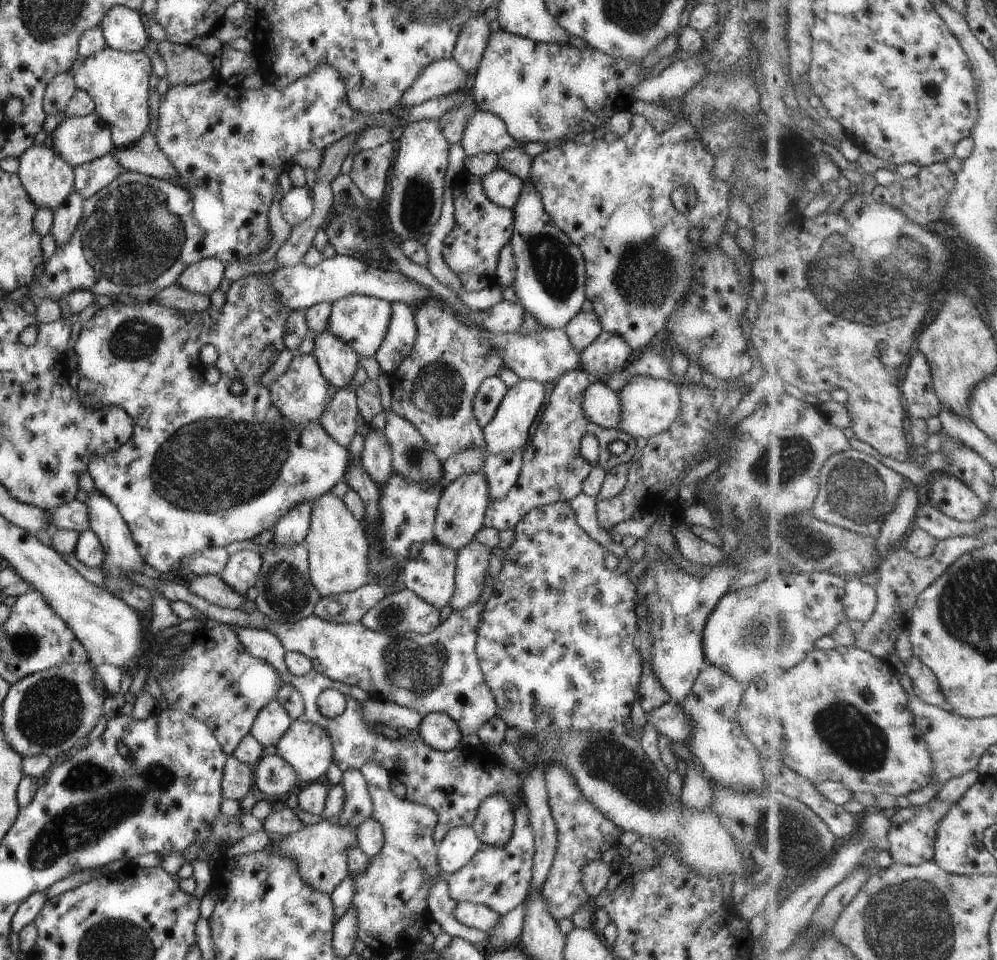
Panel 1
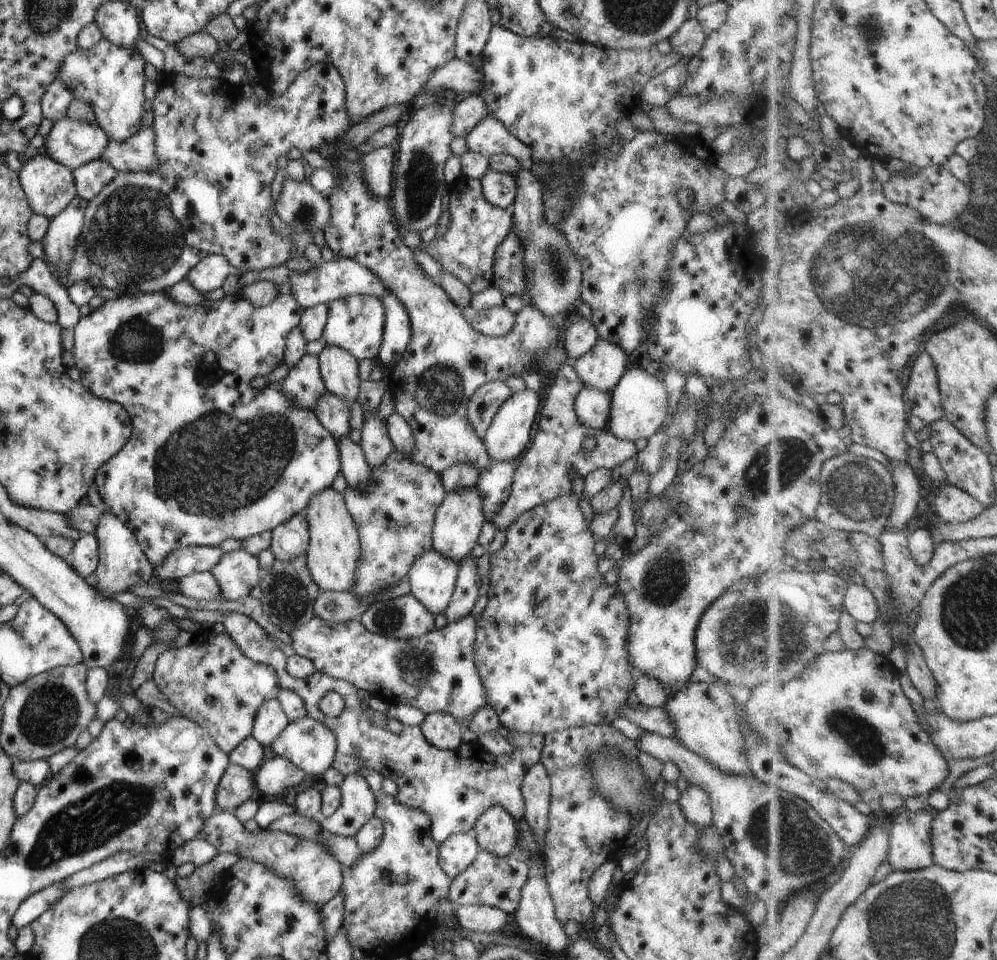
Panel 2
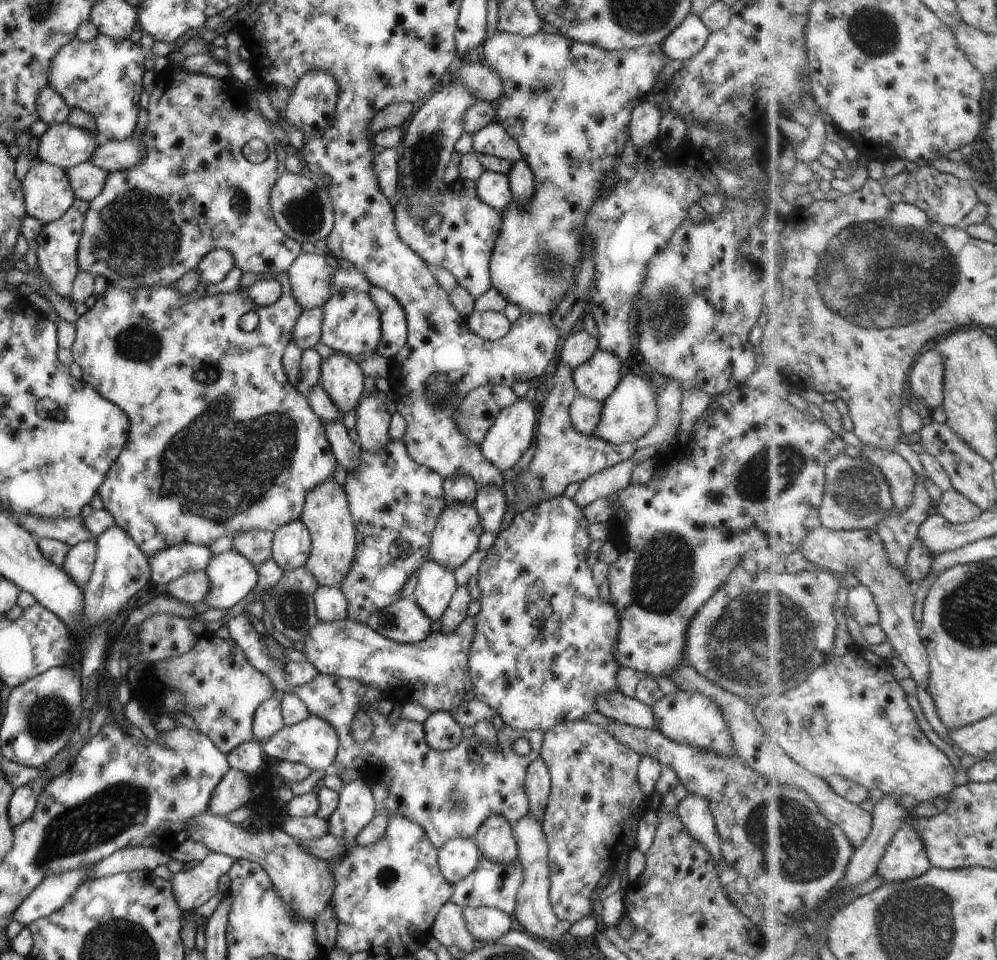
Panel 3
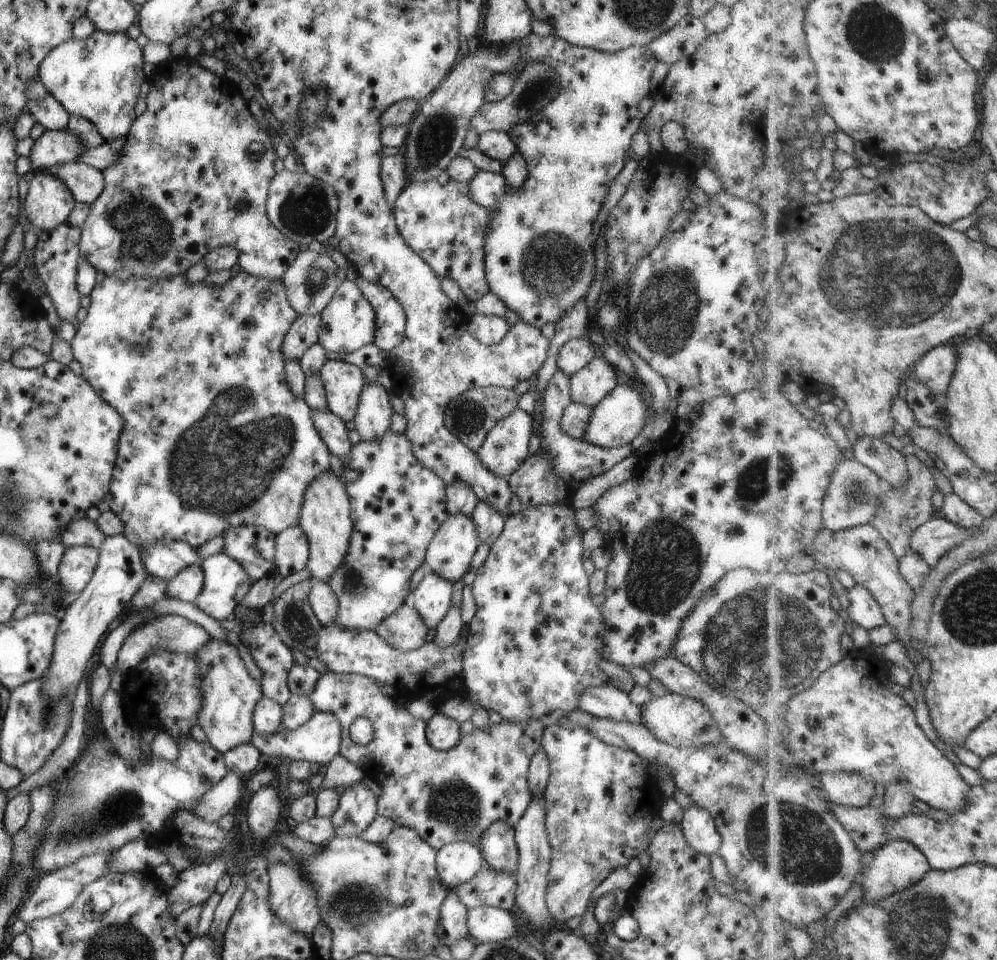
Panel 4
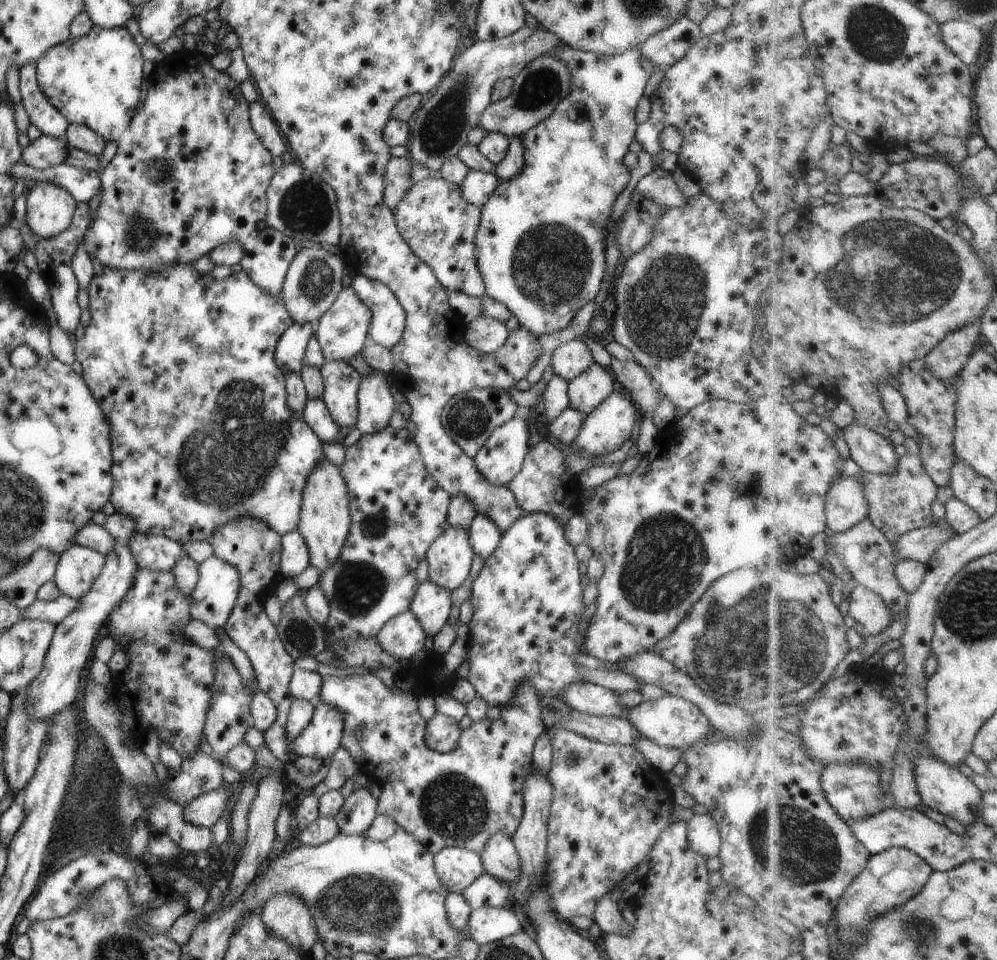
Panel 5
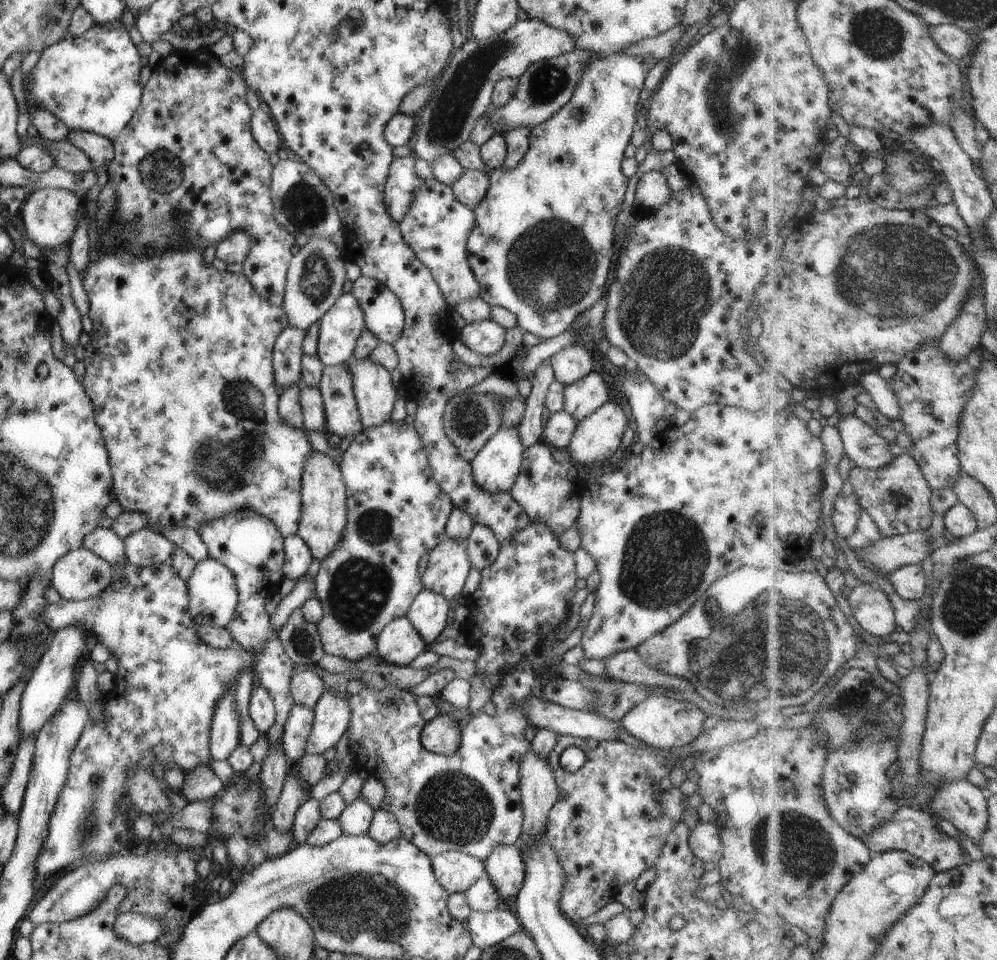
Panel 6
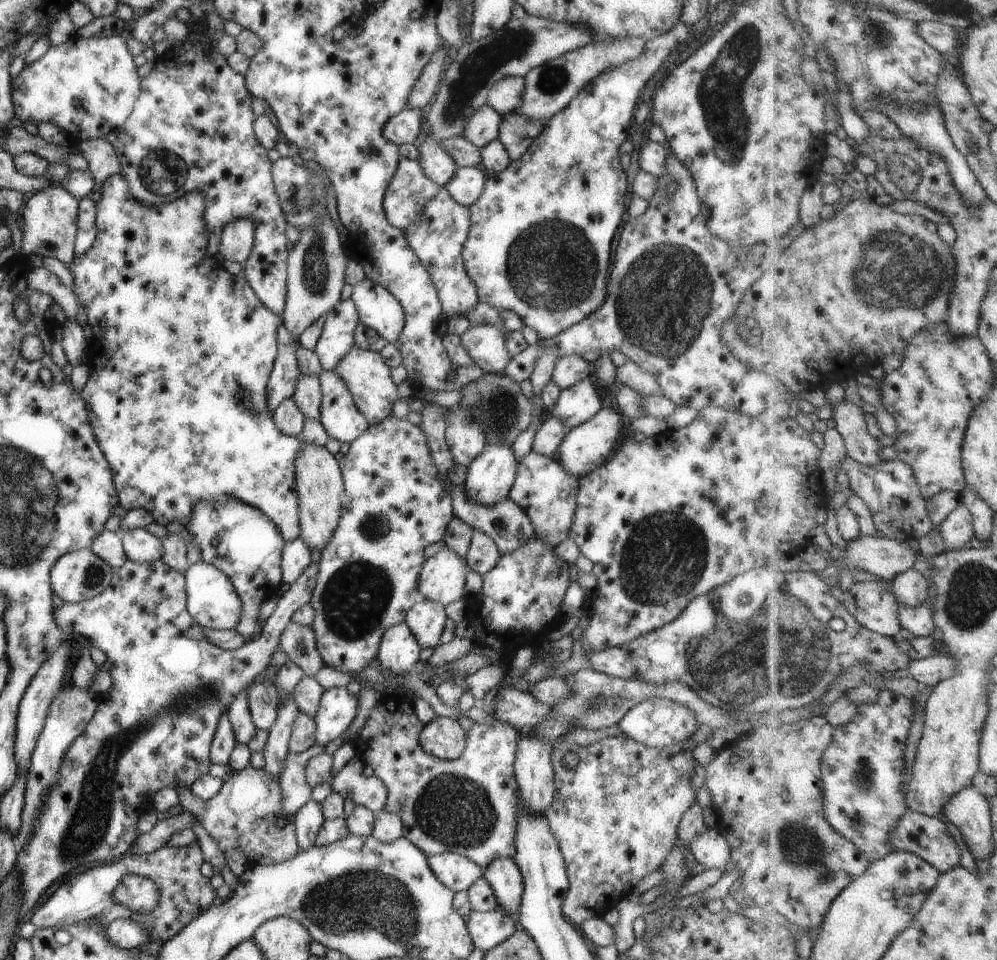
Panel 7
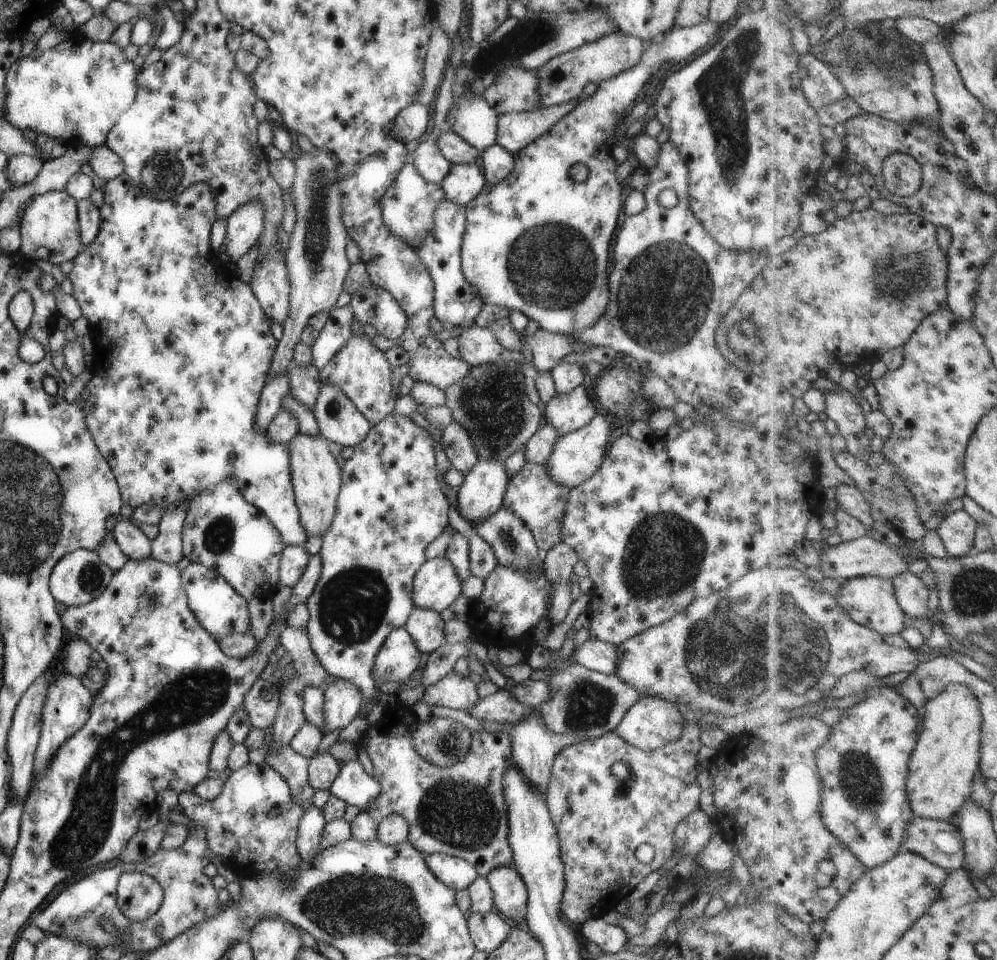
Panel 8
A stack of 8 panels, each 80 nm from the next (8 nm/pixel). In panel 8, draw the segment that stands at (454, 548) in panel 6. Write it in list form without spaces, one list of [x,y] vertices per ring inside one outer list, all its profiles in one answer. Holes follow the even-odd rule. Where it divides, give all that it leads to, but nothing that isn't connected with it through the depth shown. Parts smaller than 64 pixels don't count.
[[[444,556],[428,559],[412,578],[412,605],[439,613],[459,596],[461,584],[453,565]]]

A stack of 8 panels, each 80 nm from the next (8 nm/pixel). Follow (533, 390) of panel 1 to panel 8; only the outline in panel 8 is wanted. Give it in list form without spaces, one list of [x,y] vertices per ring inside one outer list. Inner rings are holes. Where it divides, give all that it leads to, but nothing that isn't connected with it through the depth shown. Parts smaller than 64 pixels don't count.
[[[478,460],[456,491],[456,511],[467,523],[475,525],[489,518],[502,506],[509,478],[503,463]]]

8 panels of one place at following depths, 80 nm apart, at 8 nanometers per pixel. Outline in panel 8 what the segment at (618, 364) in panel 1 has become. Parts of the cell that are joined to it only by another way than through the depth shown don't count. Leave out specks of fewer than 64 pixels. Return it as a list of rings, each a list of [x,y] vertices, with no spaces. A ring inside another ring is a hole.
[[[583,385],[556,395],[542,406],[541,414],[558,438],[585,426],[597,411],[594,410]]]

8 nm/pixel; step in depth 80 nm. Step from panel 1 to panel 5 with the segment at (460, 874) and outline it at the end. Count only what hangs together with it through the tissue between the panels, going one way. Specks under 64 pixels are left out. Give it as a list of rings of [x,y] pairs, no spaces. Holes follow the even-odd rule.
[[[480,874],[461,892],[465,902],[472,908],[507,906],[511,901],[508,884],[493,878],[490,874]]]

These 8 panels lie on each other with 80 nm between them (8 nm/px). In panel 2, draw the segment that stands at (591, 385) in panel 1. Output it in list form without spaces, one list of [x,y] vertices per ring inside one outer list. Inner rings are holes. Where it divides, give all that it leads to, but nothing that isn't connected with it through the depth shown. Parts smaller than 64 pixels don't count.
[[[588,387],[581,388],[575,395],[573,408],[576,419],[590,429],[604,428],[608,419],[610,394]]]

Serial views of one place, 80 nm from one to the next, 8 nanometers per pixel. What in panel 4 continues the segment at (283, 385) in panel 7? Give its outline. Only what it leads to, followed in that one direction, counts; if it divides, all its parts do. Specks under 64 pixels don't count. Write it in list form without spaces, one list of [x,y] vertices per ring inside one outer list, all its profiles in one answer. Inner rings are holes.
[[[320,314],[299,315],[281,342],[282,360],[299,360],[309,346],[317,343]]]

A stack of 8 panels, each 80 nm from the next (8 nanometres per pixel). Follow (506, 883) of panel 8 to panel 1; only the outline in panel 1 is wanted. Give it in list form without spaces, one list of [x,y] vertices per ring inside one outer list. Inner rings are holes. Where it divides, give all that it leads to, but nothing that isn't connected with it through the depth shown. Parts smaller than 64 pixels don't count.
[[[492,794],[481,801],[470,827],[480,843],[500,847],[511,836],[513,823],[514,814],[508,800]]]

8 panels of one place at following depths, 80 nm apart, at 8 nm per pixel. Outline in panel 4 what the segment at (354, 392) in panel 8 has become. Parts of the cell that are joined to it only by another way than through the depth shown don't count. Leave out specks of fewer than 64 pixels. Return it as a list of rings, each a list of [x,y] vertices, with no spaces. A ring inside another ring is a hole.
[[[365,383],[358,397],[353,422],[360,441],[377,440],[387,432],[392,412],[387,391],[376,383]]]

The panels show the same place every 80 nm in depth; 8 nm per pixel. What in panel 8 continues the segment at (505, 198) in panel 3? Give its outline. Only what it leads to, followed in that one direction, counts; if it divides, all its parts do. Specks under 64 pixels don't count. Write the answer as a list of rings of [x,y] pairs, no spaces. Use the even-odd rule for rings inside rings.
[[[473,162],[452,164],[440,185],[447,201],[466,205],[479,194],[485,183],[484,174]]]

